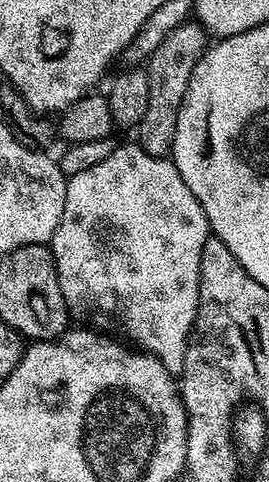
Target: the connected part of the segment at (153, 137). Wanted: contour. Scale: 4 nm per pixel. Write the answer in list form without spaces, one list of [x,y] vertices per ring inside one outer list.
[[[188,20],[175,28],[151,54],[144,71],[148,78],[148,106],[144,118],[136,125],[136,143],[148,154],[169,157],[173,151],[176,123],[179,122],[180,106],[191,81],[192,70],[208,47],[208,34],[201,24]]]

